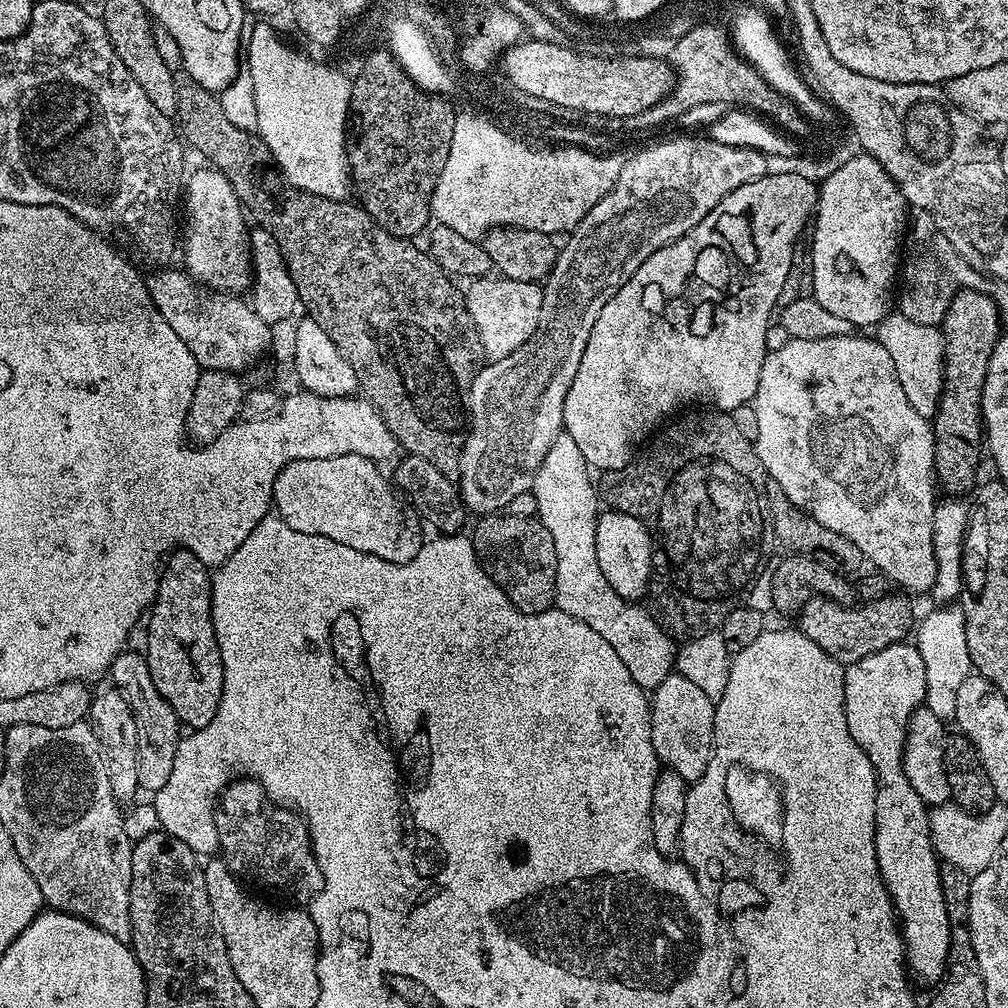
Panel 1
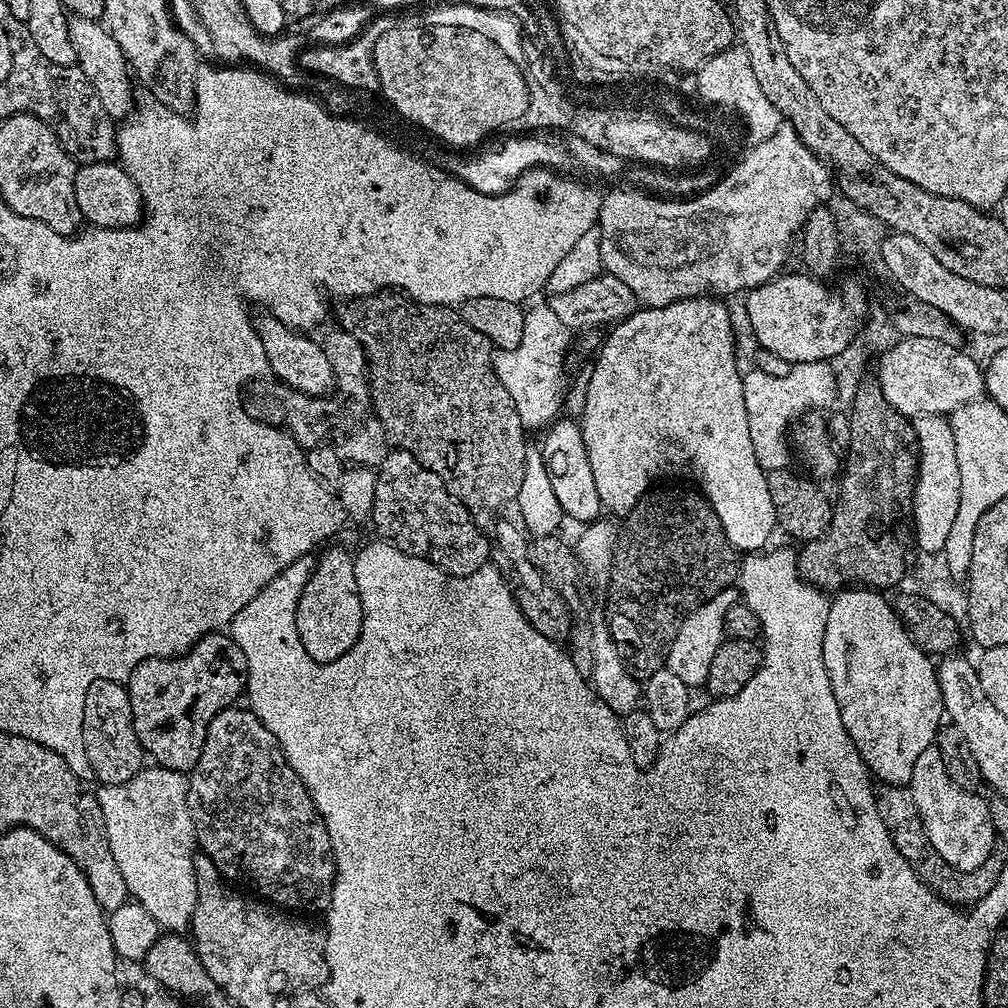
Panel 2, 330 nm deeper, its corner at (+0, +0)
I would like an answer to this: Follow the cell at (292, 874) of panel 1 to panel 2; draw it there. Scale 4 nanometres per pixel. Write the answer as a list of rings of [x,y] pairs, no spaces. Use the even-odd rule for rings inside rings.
[[[240,707],[224,708],[212,719],[202,754],[188,776],[188,809],[195,843],[218,866],[225,880],[236,886],[245,884],[247,891],[261,901],[284,910],[323,913],[336,881],[326,822],[318,814],[306,786],[286,762],[274,734],[266,730],[255,712]]]

